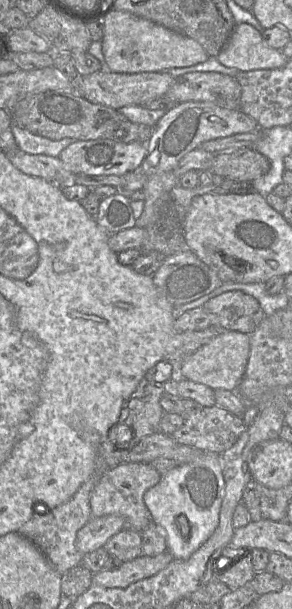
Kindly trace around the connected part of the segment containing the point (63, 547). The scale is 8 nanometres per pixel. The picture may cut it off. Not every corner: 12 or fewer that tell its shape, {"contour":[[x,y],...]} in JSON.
{"contour":[[92,476],[18,533],[61,575],[82,561],[78,531],[92,517]]}

